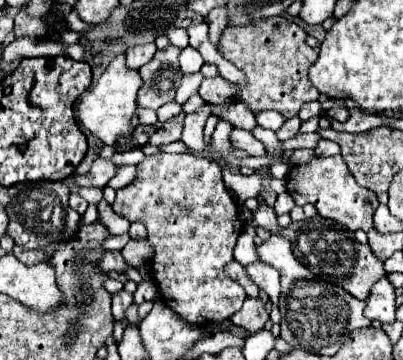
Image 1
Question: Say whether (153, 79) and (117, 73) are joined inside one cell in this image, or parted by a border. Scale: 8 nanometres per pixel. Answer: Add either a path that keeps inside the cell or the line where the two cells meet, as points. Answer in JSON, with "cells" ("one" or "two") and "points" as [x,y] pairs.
{"cells":"two","points":[[136,113],[135,110],[137,107],[137,94],[140,90],[140,87],[142,87],[143,85],[143,79],[142,77],[140,77],[139,70]]}

